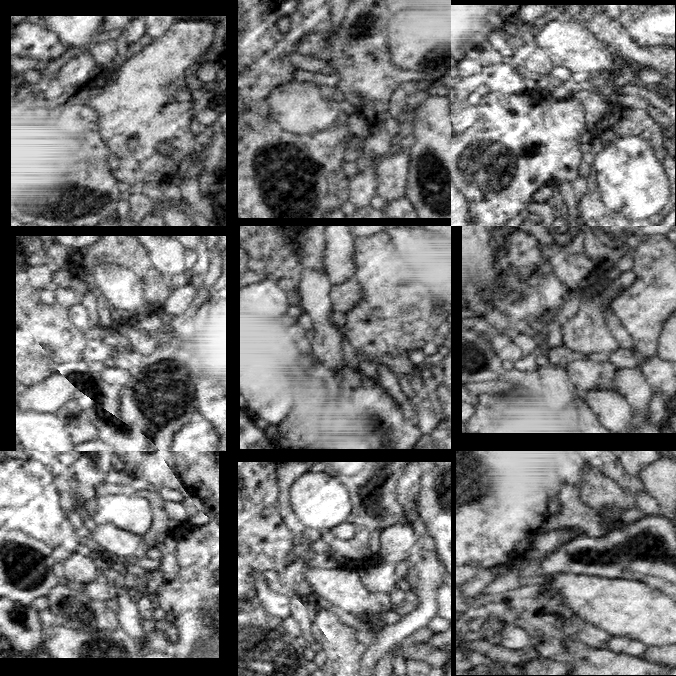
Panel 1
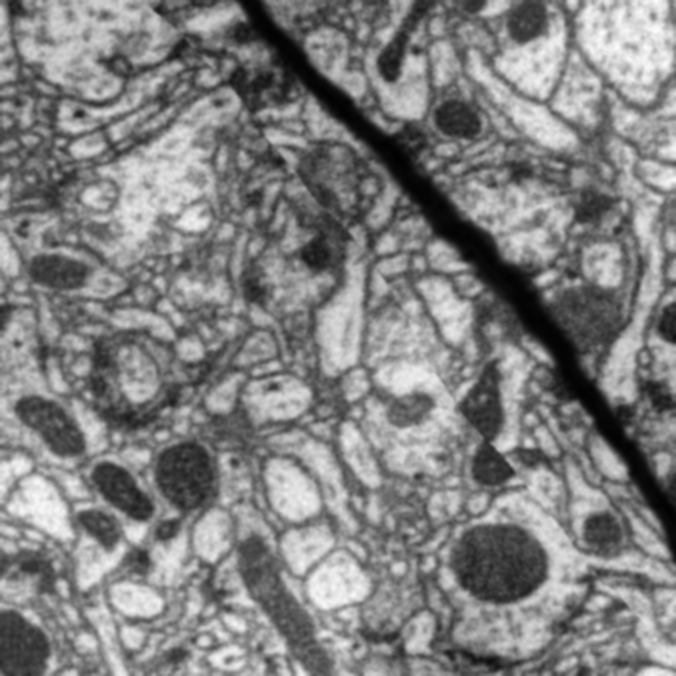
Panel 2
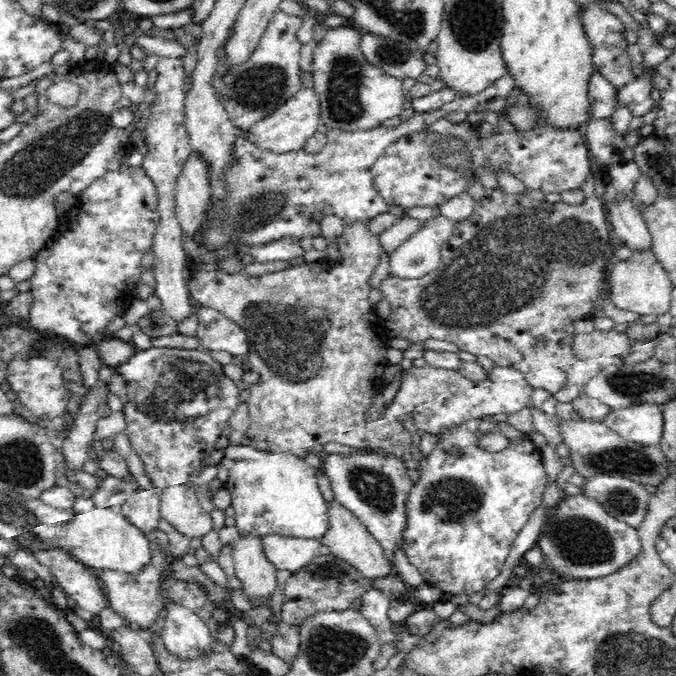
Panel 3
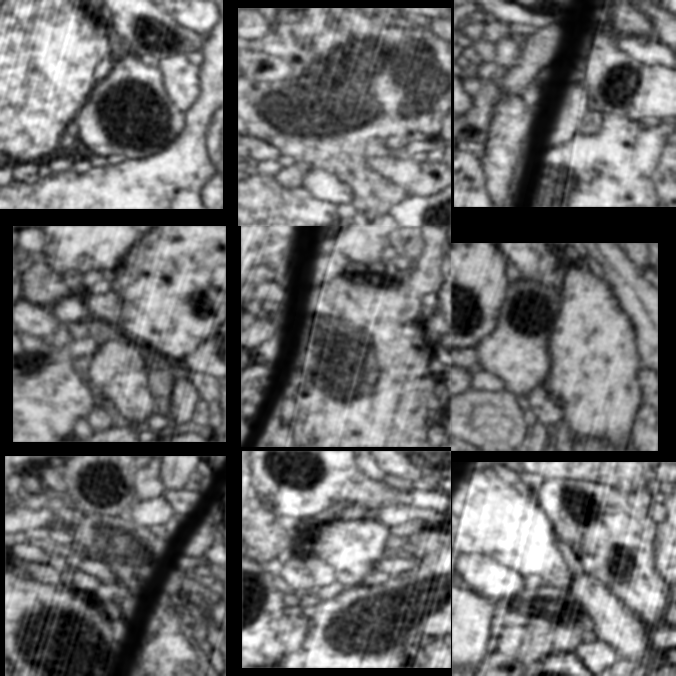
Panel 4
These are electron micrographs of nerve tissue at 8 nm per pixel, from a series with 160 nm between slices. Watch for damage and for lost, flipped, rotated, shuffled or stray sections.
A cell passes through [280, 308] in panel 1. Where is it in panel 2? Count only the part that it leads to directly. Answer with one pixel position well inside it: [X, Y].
[281, 398]

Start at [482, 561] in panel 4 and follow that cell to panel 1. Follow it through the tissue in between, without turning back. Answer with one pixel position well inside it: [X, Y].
[320, 501]

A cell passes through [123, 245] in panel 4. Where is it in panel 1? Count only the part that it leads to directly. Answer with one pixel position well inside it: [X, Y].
[146, 101]

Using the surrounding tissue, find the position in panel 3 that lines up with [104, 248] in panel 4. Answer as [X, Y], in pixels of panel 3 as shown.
[7, 257]

